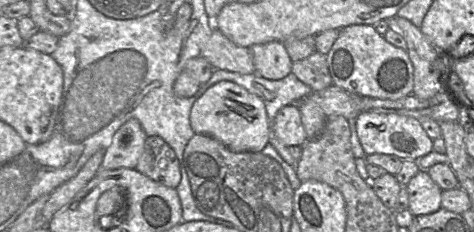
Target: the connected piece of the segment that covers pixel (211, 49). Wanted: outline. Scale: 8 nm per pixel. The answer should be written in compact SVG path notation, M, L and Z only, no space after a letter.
M214 27L201 52L201 56L204 57L214 69L239 74L254 73L254 63L250 49L237 46Z

